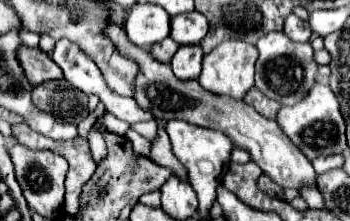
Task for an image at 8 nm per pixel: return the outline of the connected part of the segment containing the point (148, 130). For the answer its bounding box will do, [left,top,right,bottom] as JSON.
[130,120,158,140]

